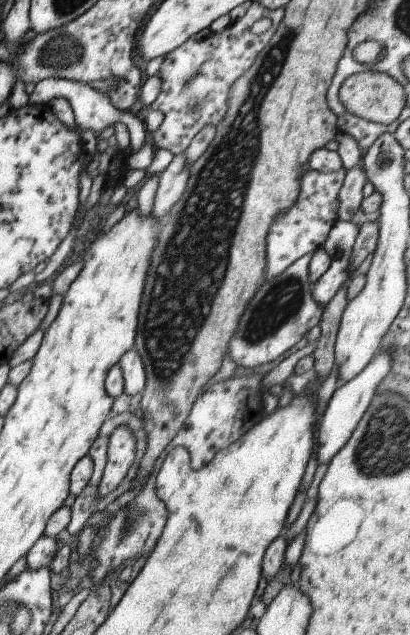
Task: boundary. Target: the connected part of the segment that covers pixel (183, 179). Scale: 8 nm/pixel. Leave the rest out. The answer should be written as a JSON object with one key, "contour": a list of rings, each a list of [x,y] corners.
{"contour":[[[180,152],[173,155],[168,166],[158,174],[158,186],[154,192],[152,216],[161,222],[167,216],[172,205],[182,196],[188,182],[190,166],[186,166],[186,158]]]}

